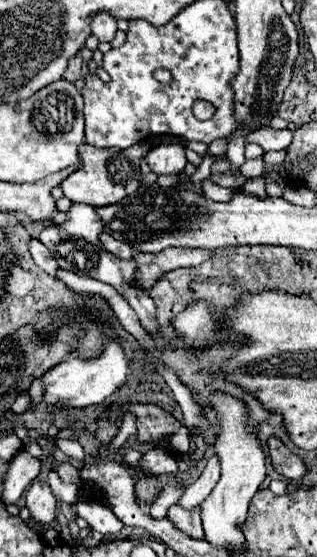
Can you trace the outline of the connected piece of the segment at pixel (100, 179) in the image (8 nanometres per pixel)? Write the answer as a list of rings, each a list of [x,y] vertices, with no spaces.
[[[88,143],[78,147],[82,167],[68,175],[60,187],[72,203],[86,203],[94,207],[106,207],[108,203],[120,203],[120,199],[132,195],[140,187],[140,159],[148,153],[146,143],[136,143],[128,149],[98,149]]]

